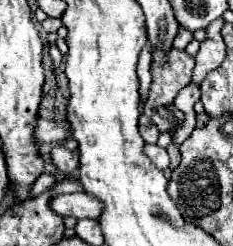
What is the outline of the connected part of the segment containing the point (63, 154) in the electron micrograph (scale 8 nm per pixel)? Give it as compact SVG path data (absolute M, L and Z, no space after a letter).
M54 146L50 158L52 158L52 164L54 164L58 176L72 176L78 168L78 152L76 150L70 152L62 146Z

